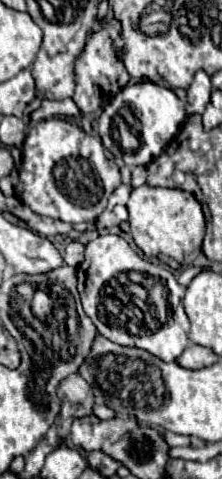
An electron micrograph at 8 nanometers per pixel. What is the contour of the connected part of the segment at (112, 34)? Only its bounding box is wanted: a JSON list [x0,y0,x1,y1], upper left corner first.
[73,18,131,114]

